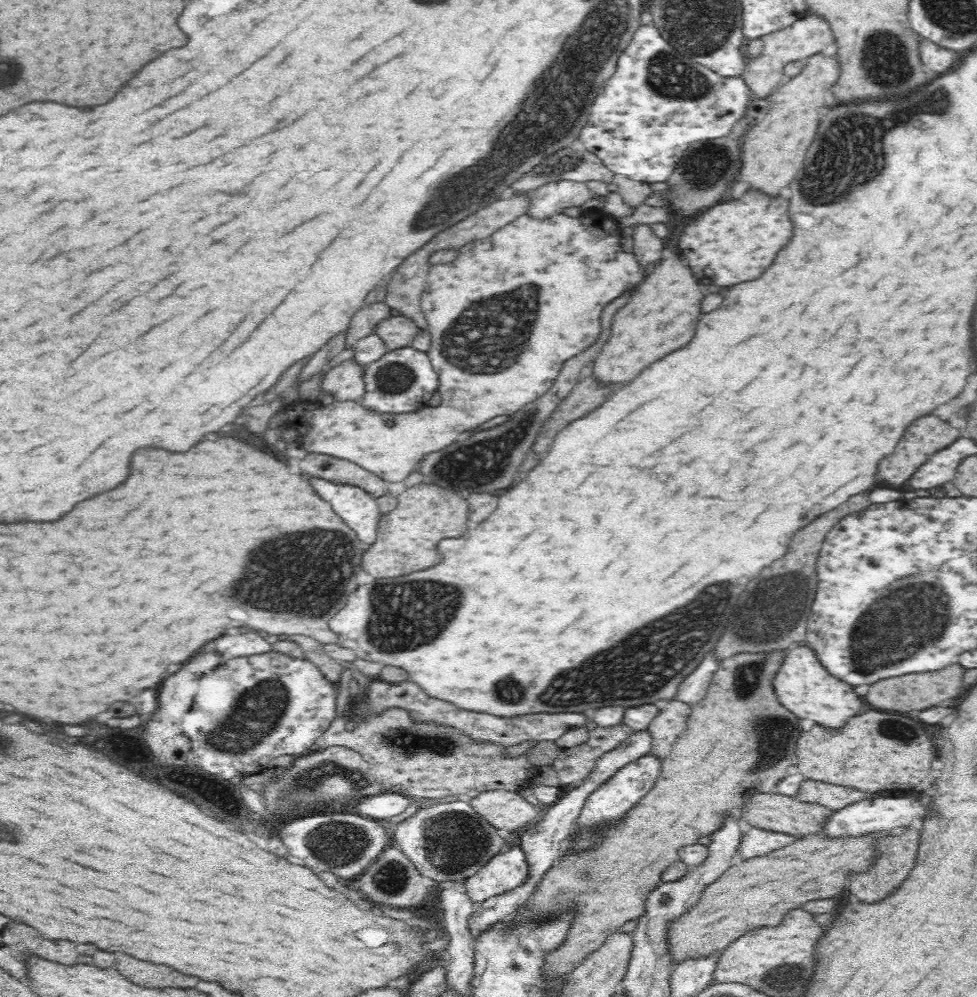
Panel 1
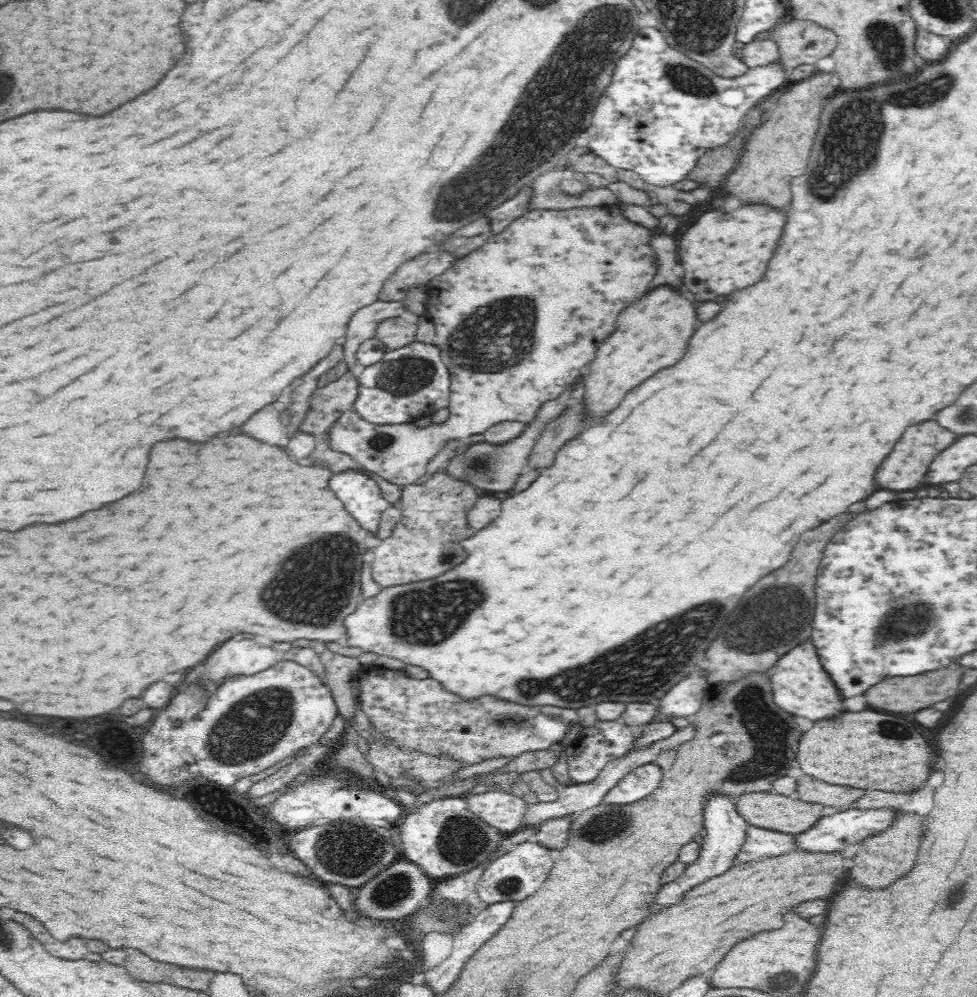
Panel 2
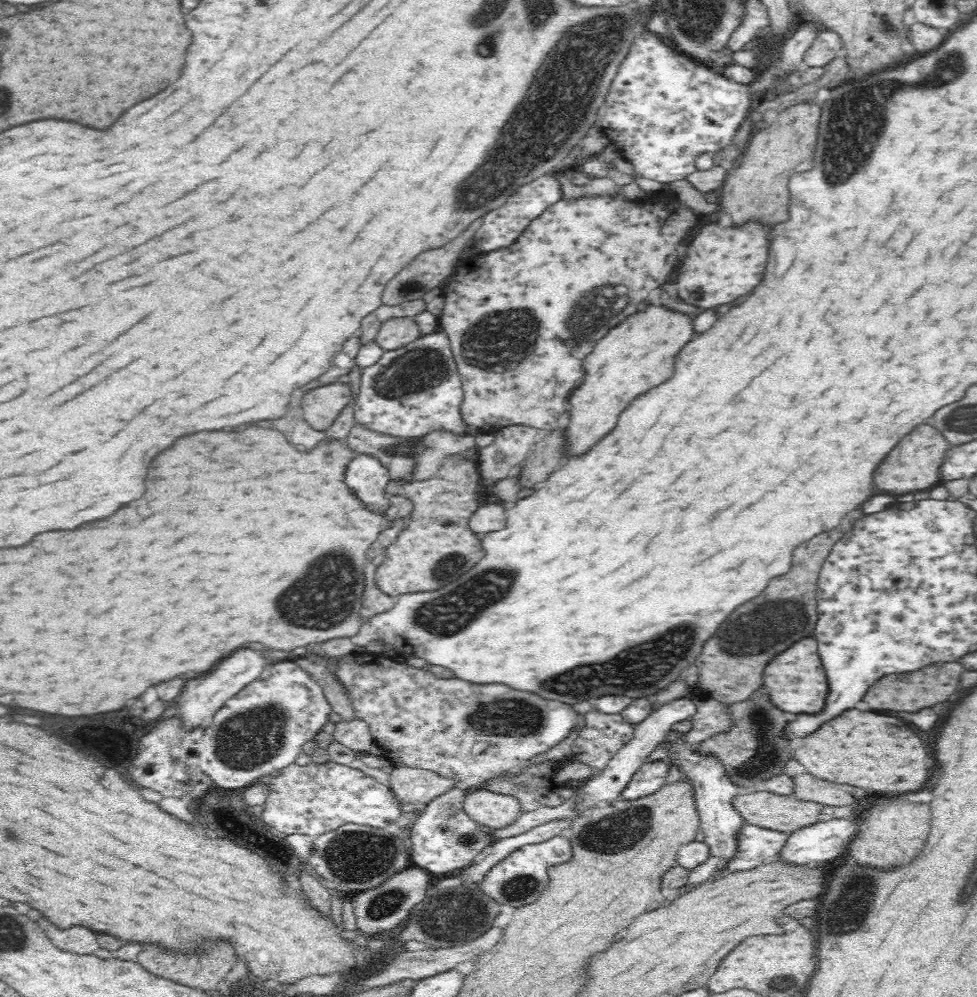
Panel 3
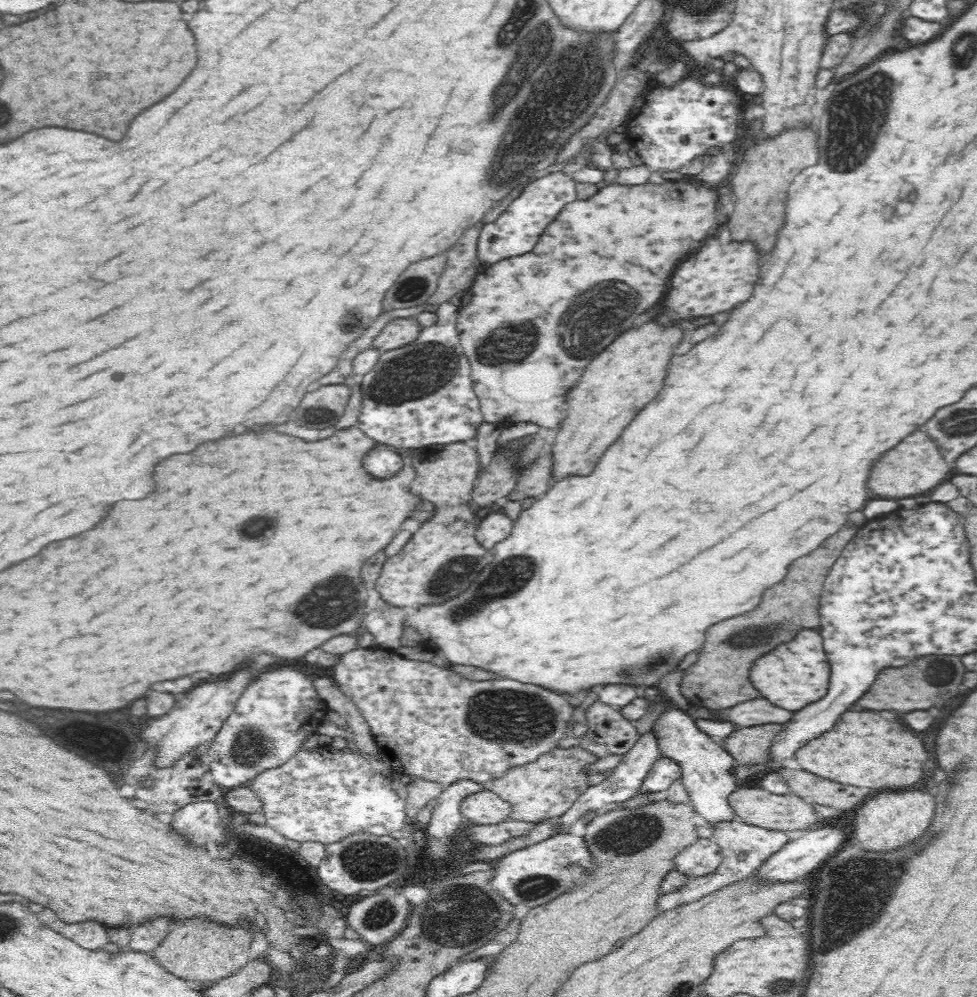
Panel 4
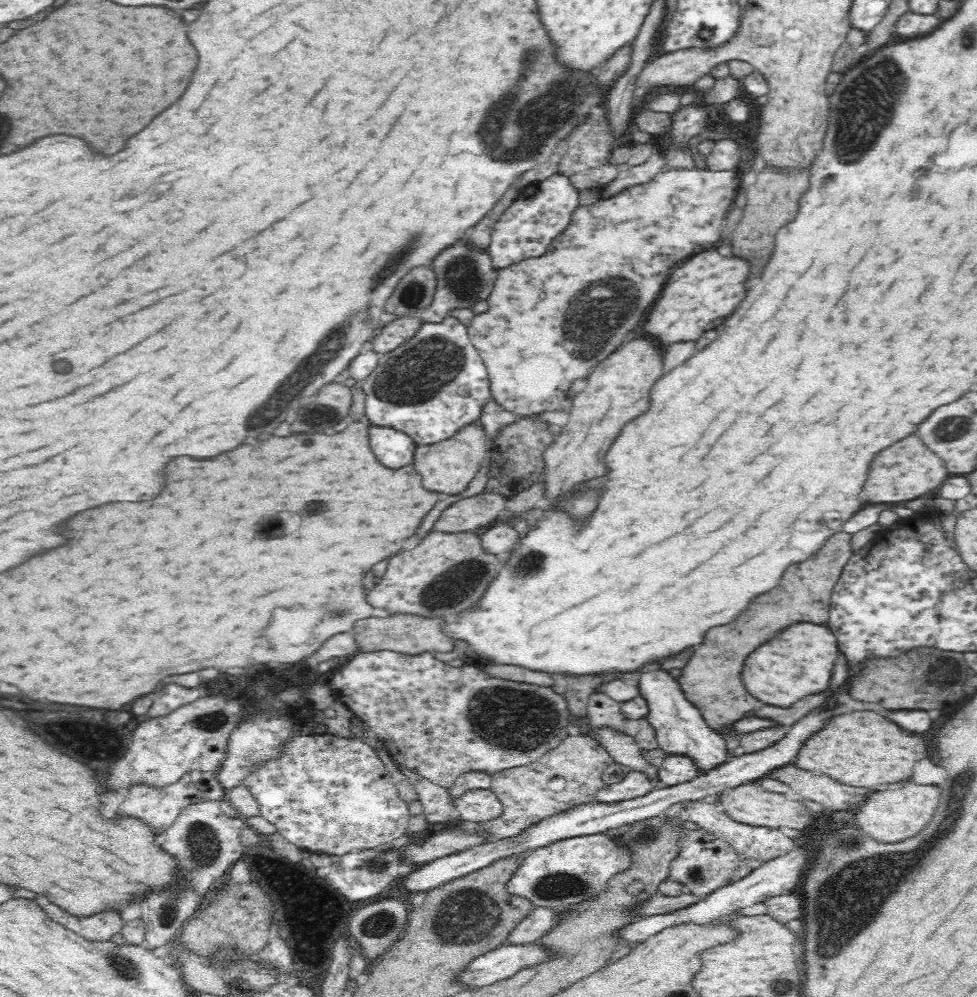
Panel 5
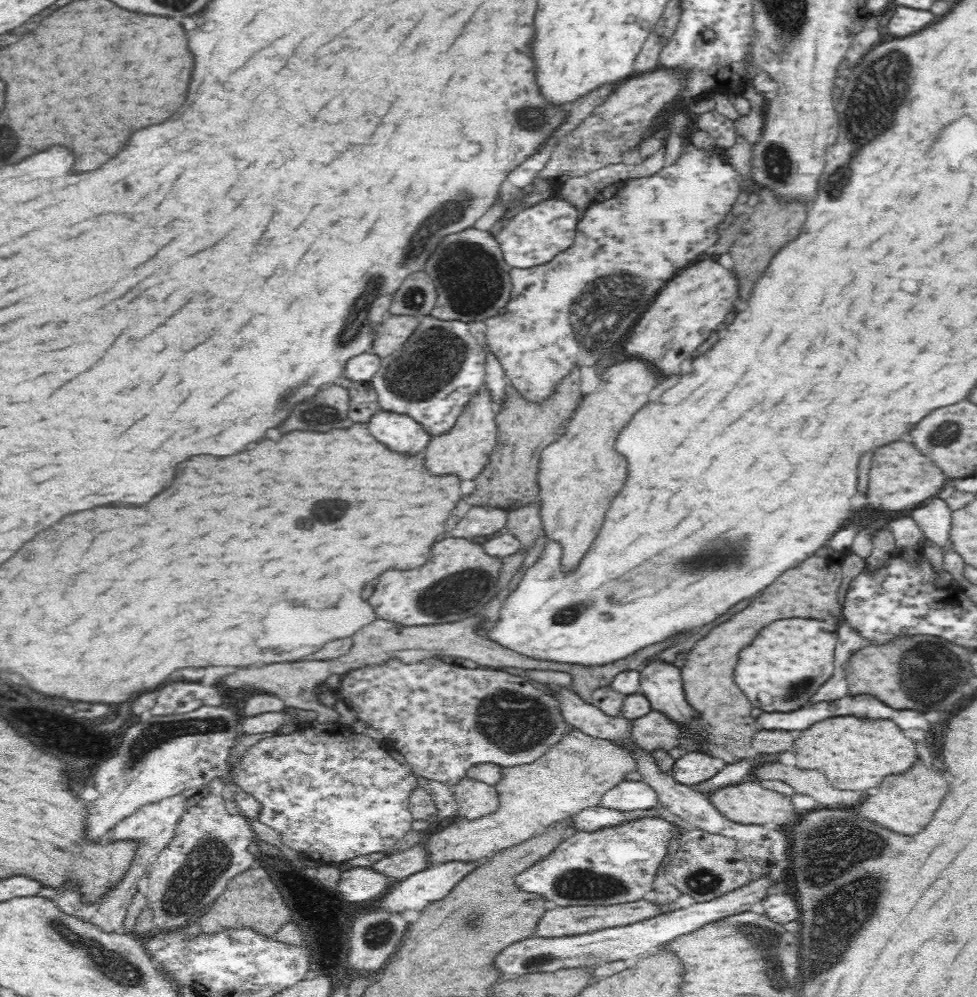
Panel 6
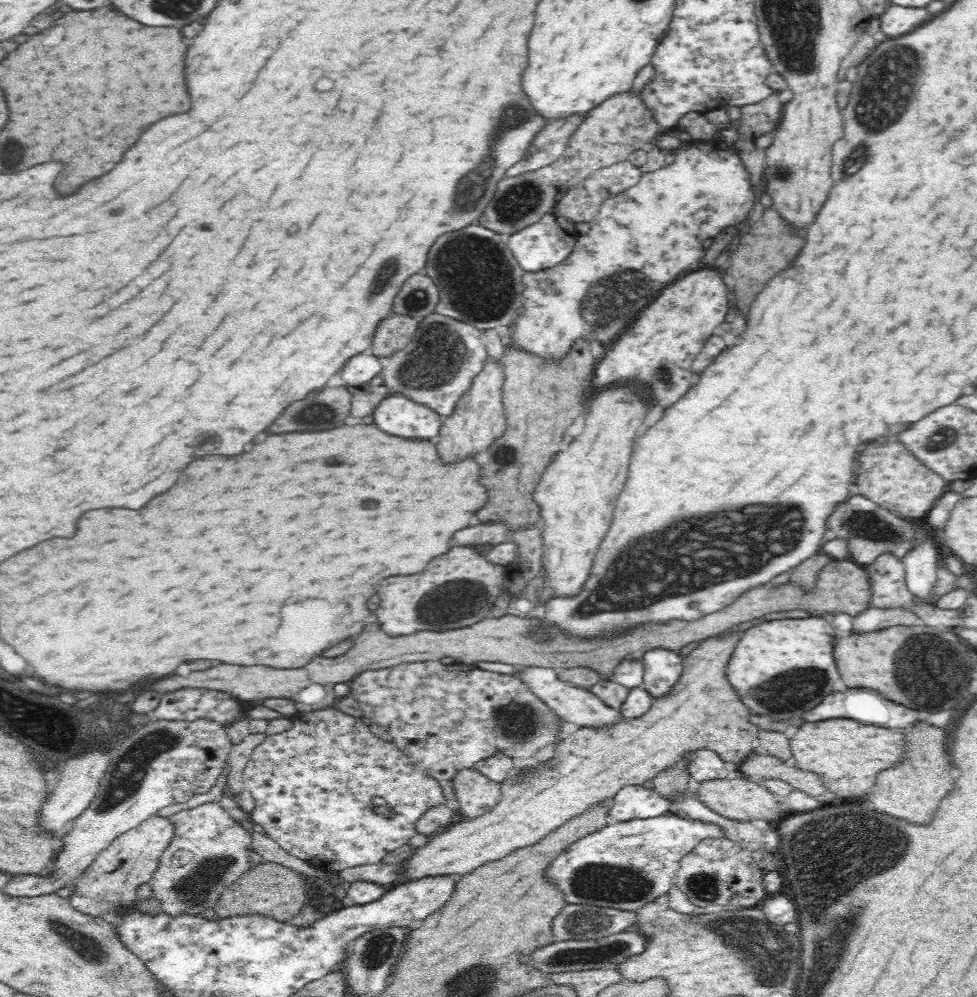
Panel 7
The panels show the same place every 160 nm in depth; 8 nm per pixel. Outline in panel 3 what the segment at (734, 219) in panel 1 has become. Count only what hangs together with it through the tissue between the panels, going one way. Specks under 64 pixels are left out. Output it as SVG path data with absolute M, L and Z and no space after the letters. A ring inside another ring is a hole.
M748 220L740 226L722 228L716 222L710 222L698 230L692 238L686 258L678 268L678 294L696 306L708 308L714 304L726 304L738 298L740 294L750 292L760 284L768 260L772 228L758 220ZM692 294L712 294L712 296L690 296Z

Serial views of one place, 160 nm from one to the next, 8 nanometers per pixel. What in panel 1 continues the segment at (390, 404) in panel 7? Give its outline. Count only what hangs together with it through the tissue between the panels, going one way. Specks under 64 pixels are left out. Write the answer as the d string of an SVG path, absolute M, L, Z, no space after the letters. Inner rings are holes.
M312 478L308 484L316 496L328 502L330 508L348 524L348 528L356 532L362 544L374 544L381 516L376 497L355 486L330 484L318 478Z

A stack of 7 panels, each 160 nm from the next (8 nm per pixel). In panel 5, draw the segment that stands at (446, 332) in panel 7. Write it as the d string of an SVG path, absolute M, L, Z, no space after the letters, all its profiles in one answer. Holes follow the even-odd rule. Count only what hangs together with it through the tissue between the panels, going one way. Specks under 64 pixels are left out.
M446 315L441 321L436 323L423 323L420 330L412 337L409 338L404 344L397 346L390 352L380 354L380 358L376 368L361 382L359 382L361 391L364 393L364 418L368 420L370 426L378 426L378 428L388 428L398 430L402 434L408 436L408 438L417 445L426 446L430 444L436 444L452 436L456 435L456 432L460 432L468 424L476 423L480 418L484 406L489 402L489 380L487 377L487 369L484 367L485 364L480 358L480 355L474 352L474 348L469 343L469 336L465 327L465 323L460 321L458 317Z

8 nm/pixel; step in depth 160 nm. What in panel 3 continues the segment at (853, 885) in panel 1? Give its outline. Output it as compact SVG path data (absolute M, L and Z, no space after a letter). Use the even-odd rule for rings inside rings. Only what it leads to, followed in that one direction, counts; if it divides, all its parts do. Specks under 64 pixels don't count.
M904 799L857 814L863 828L849 844L848 852L852 862L862 868L874 868L874 870L896 870L910 864L910 860L916 858L918 852L922 850L924 840L928 836L928 824L930 824L928 808L929 806L924 804L906 802Z

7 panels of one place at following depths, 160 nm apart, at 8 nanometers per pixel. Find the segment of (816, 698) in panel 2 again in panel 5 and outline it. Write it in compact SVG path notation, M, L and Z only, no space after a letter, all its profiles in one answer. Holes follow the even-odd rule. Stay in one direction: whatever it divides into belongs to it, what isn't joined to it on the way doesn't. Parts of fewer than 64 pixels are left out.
M794 624L788 632L782 632L772 640L772 644L764 644L764 648L752 652L744 664L744 682L760 700L788 708L806 696L816 696L828 690L834 664L836 640L832 640L832 634L816 624Z

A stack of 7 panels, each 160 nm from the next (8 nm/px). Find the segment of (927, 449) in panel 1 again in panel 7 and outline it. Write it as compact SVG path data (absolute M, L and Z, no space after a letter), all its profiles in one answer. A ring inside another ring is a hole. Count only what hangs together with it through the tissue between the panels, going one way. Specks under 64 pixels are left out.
M872 442L860 454L858 470L858 490L864 498L876 502L878 506L894 512L904 519L921 521L922 517L933 507L934 500L948 488L949 482L944 477L934 474L914 458L905 446L898 442ZM872 446L872 448L870 448Z

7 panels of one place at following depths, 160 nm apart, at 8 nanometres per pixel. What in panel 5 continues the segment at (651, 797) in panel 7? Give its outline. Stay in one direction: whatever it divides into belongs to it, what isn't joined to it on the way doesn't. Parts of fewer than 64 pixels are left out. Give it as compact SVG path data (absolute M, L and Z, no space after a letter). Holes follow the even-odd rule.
M631 770L626 777L614 785L604 785L593 794L593 800L603 803L620 802L642 796L653 788L653 782L644 771Z

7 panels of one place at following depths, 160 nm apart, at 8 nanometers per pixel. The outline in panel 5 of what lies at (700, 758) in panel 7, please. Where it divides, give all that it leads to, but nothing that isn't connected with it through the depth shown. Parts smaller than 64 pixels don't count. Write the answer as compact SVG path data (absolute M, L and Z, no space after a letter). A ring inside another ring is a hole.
M669 755L668 757L655 762L657 780L664 787L679 785L694 777L694 763L687 756Z

